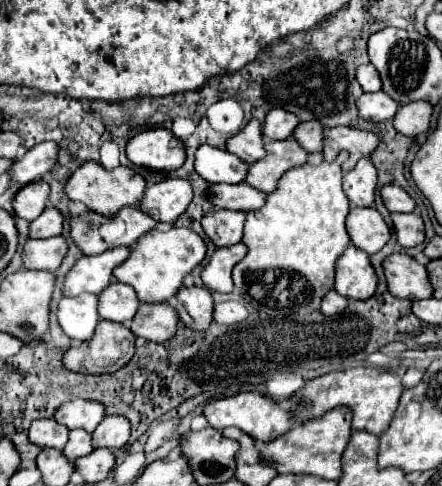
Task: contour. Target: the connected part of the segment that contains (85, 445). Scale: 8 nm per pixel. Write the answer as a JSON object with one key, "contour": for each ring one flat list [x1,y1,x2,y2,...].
{"contour":[[71,430,69,432,69,442,63,448,63,454,67,460,75,462,79,456,87,456,89,452,93,452,93,444,91,444,91,434,85,430]]}

